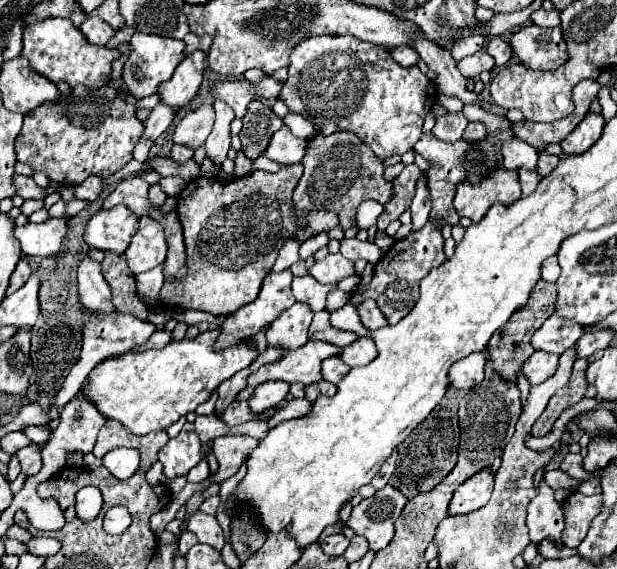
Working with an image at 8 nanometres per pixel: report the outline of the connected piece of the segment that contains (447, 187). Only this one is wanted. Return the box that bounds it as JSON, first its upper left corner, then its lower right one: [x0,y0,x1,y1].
[414,132,500,226]

